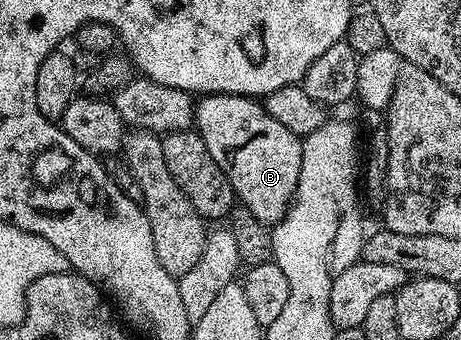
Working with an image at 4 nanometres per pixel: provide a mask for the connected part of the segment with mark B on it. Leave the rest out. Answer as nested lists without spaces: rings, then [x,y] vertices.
[[[211,93],[197,102],[194,110],[196,132],[204,139],[204,147],[212,154],[212,159],[220,163],[228,175],[228,183],[234,188],[235,198],[241,208],[248,210],[266,226],[273,227],[290,210],[294,192],[300,179],[302,166],[302,142],[288,127],[283,127],[272,115],[268,115],[265,104],[253,97],[237,97],[234,93]]]

